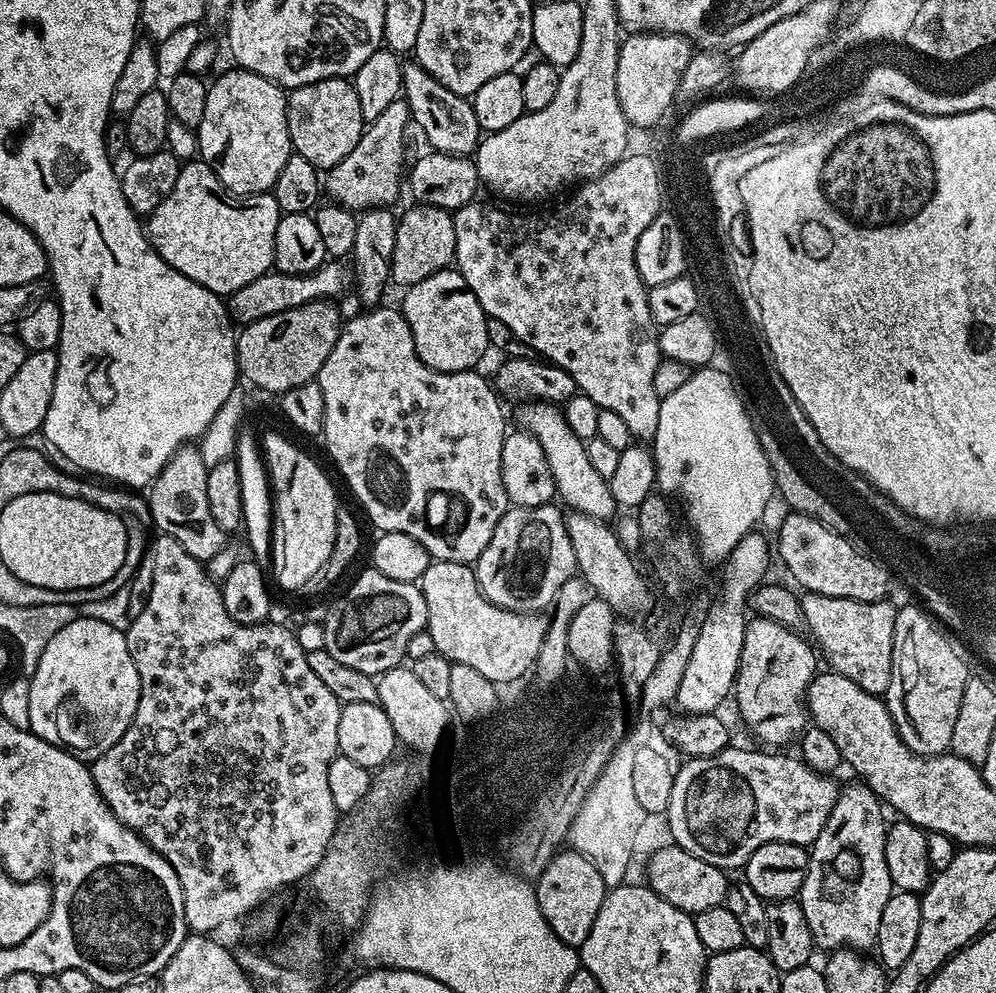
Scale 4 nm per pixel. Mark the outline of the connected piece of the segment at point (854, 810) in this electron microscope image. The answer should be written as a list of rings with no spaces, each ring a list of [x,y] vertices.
[[[850,782],[840,791],[830,812],[826,826],[812,841],[809,847],[809,860],[805,880],[798,893],[807,925],[810,926],[813,943],[826,952],[849,947],[855,951],[873,949],[876,944],[878,927],[882,918],[883,907],[888,903],[886,896],[876,896],[876,860],[864,860],[860,852],[860,782]]]

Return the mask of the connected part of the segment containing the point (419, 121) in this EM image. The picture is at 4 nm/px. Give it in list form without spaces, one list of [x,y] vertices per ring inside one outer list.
[[[409,62],[402,67],[402,99],[408,103],[411,123],[420,127],[431,151],[467,157],[475,153],[482,133],[478,126],[478,114],[474,114],[469,97],[446,90],[446,86],[442,86],[442,82],[438,82],[438,78],[431,76],[423,66]]]

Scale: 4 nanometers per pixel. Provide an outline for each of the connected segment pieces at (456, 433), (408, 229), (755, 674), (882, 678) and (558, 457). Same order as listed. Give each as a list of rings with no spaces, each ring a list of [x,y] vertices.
[[[372,306],[367,310],[360,310],[357,316],[343,321],[337,342],[334,344],[330,356],[323,363],[318,375],[318,383],[322,390],[324,403],[324,430],[322,441],[328,447],[332,460],[336,463],[338,471],[344,475],[348,488],[360,499],[366,515],[372,519],[372,524],[380,532],[401,532],[410,534],[427,550],[432,560],[449,560],[475,565],[479,556],[490,543],[499,519],[509,510],[506,486],[502,486],[502,446],[506,435],[504,428],[504,408],[501,397],[495,387],[488,384],[479,376],[479,371],[467,372],[439,372],[426,366],[416,357],[414,350],[414,334],[410,334],[410,326],[406,322],[403,311],[399,307],[384,308],[385,306]]]
[[[414,204],[397,219],[394,254],[391,255],[391,274],[393,285],[409,288],[430,274],[449,267],[456,257],[454,222],[449,209],[435,207],[433,204]]]
[[[759,614],[753,615],[745,626],[734,699],[749,730],[764,744],[788,744],[805,731],[805,696],[808,683],[816,677],[818,665],[813,645],[802,637],[799,631]]]
[[[804,592],[799,597],[802,614],[804,615],[807,624],[807,631],[812,631],[811,639],[818,645],[820,643],[819,651],[825,652],[828,655],[827,667],[833,672],[842,674],[846,678],[850,678],[850,682],[858,682],[858,686],[862,686],[862,690],[866,690],[870,694],[878,697],[883,697],[885,690],[890,686],[890,678],[892,677],[892,651],[894,650],[894,618],[896,617],[897,605],[891,604],[891,599],[885,598],[883,600],[875,600],[873,604],[870,602],[862,602],[861,600],[847,600],[846,598],[834,598],[833,596],[823,596],[822,594],[814,594],[813,592]]]
[[[534,400],[524,402],[519,405],[516,412],[516,420],[521,429],[529,432],[534,438],[538,438],[538,446],[542,446],[542,454],[546,462],[550,462],[550,474],[554,474],[554,486],[556,487],[557,497],[565,500],[569,509],[582,514],[590,514],[594,518],[608,522],[617,515],[618,505],[614,500],[614,495],[609,488],[609,481],[602,478],[602,474],[594,471],[594,465],[590,463],[590,458],[586,458],[586,443],[574,429],[568,425],[568,420],[563,416],[561,409],[554,404],[548,404],[545,400]]]

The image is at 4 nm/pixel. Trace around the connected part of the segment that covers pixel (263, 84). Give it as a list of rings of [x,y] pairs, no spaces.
[[[235,70],[211,81],[206,114],[198,129],[198,156],[238,196],[272,192],[282,168],[291,158],[290,130],[286,126],[288,98],[273,80]]]

